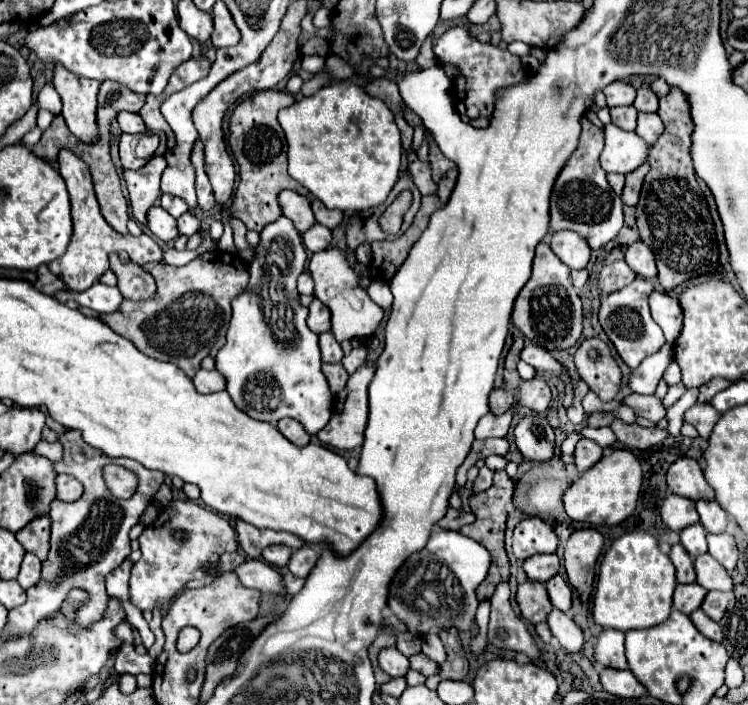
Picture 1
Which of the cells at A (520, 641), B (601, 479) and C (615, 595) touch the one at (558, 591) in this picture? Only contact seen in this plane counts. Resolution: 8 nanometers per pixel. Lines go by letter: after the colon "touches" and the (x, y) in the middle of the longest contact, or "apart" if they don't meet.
A: apart
B: apart
C: apart

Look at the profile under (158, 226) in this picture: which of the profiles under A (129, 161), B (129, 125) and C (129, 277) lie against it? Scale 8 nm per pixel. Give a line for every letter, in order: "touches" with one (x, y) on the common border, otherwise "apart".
A: apart
B: apart
C: apart

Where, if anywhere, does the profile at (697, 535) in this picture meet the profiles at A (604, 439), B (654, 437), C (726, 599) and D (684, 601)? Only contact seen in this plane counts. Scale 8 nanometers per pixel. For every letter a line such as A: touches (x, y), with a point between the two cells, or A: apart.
A: apart
B: apart
C: apart
D: apart

